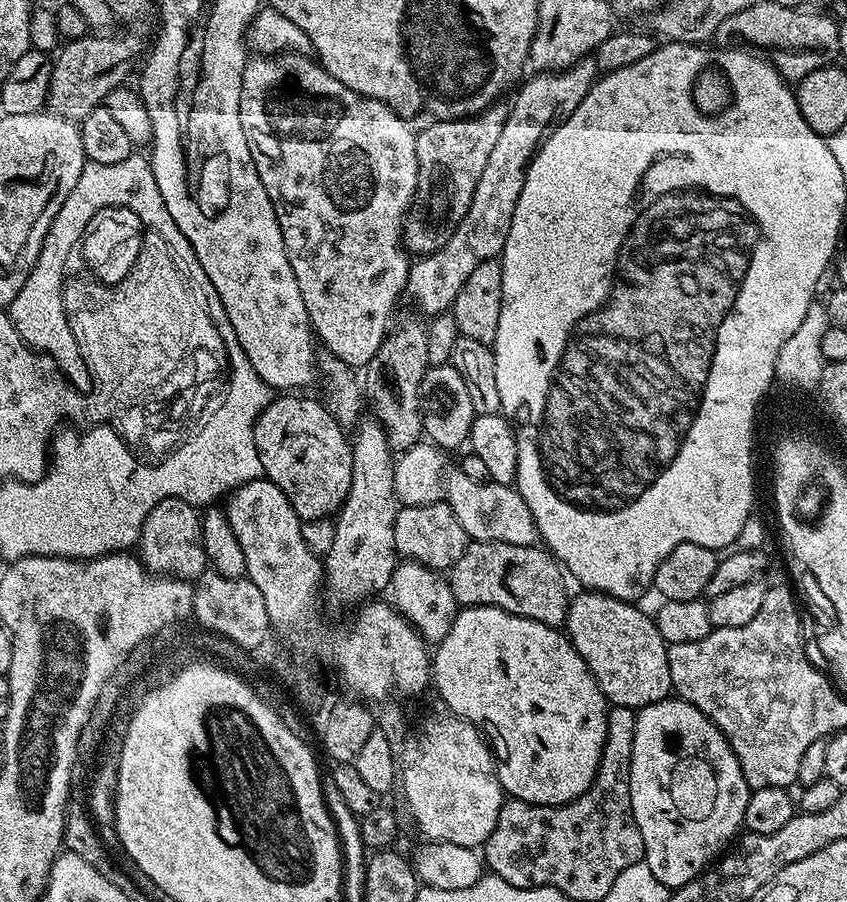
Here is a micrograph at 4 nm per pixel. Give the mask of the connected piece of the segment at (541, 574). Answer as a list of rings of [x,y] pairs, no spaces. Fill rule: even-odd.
[[[478,540],[469,543],[462,558],[454,562],[446,579],[457,605],[501,608],[515,616],[530,618],[551,628],[560,628],[567,621],[570,599],[563,575],[565,573],[556,557],[543,547]]]

